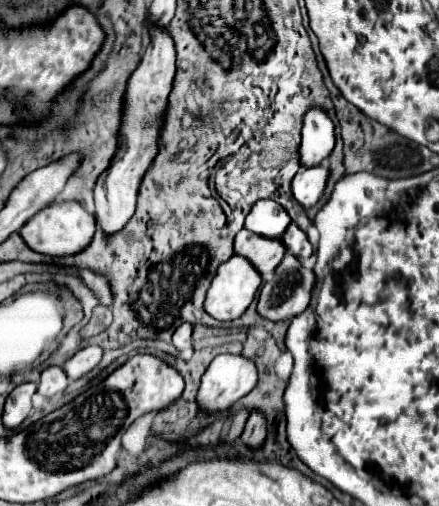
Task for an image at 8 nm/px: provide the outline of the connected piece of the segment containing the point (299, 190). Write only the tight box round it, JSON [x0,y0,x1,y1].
[292,162,330,208]

